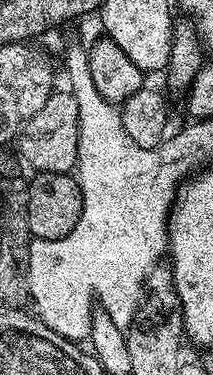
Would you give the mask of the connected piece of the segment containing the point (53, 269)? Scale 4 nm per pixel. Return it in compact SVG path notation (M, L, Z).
M70 46L66 50L66 78L70 81L68 92L78 105L78 165L76 177L82 193L82 211L76 228L60 240L31 241L27 258L26 280L29 301L37 317L48 328L71 340L90 337L90 319L95 313L93 298L102 301L101 309L123 328L133 326L140 313L144 297L144 283L159 265L158 257L168 250L168 219L183 179L174 170L174 158L170 158L170 141L163 141L154 148L140 148L132 144L128 132L124 132L122 115L115 103L104 100L96 92L92 72L88 72L88 50L83 46Z

